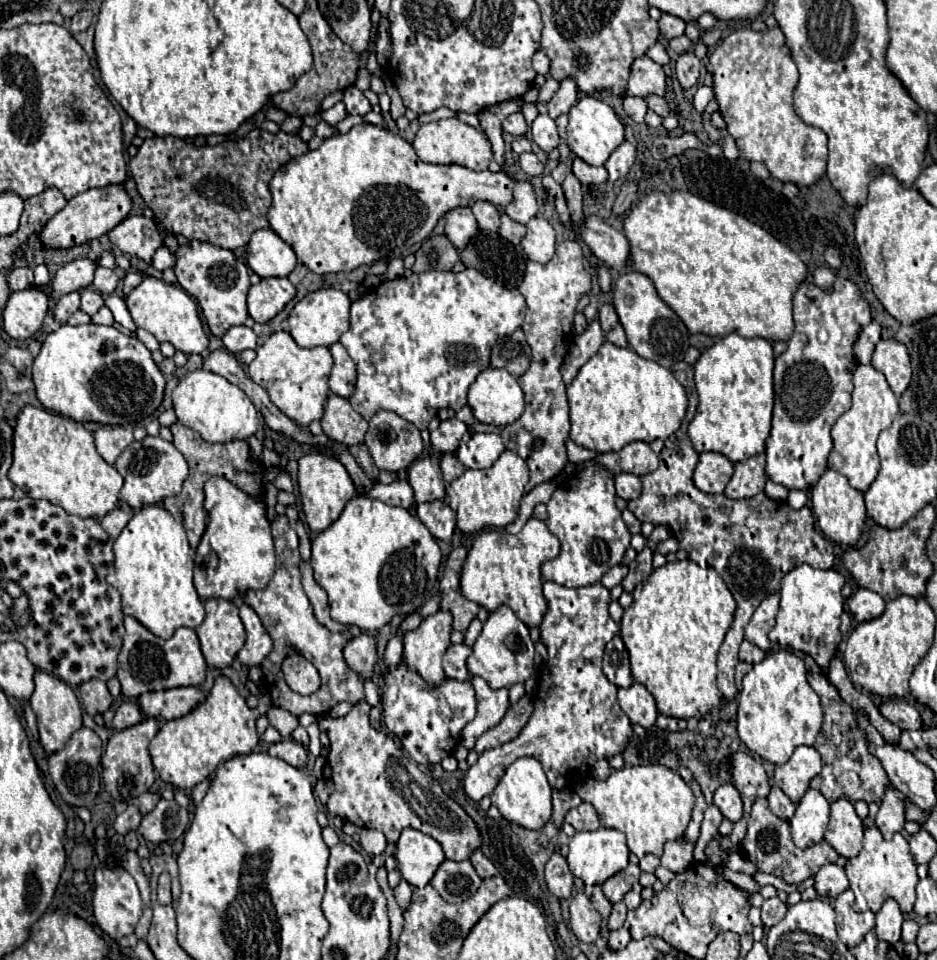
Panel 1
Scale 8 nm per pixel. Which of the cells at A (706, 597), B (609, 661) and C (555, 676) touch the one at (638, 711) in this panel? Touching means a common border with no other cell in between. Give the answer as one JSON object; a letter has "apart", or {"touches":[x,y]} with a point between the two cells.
{"A":{"touches":[650,693]},"B":{"touches":[625,687]},"C":{"touches":[622,709]}}

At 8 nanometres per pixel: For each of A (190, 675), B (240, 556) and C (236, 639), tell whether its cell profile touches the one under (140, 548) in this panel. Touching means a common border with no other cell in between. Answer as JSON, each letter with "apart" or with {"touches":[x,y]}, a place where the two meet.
{"A":{"touches":[154,633]},"B":{"touches":[193,577]},"C":{"touches":[205,613]}}

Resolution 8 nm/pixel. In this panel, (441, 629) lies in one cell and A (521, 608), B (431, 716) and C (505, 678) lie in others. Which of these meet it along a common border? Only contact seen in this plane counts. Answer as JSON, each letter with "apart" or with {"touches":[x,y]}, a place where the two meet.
{"A":"apart","B":{"touches":[421,675]},"C":"apart"}

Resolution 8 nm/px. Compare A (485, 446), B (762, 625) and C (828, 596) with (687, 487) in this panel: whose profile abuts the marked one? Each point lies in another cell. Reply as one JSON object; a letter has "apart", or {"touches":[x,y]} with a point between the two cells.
{"A":"apart","B":{"touches":[754,611]},"C":{"touches":[799,565]}}

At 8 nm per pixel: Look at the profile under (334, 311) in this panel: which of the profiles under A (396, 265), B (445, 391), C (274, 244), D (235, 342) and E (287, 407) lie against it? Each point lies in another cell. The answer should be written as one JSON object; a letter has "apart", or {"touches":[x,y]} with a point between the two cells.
{"A":"apart","B":{"touches":[349,322]},"C":"apart","D":"apart","E":{"touches":[301,345]}}

